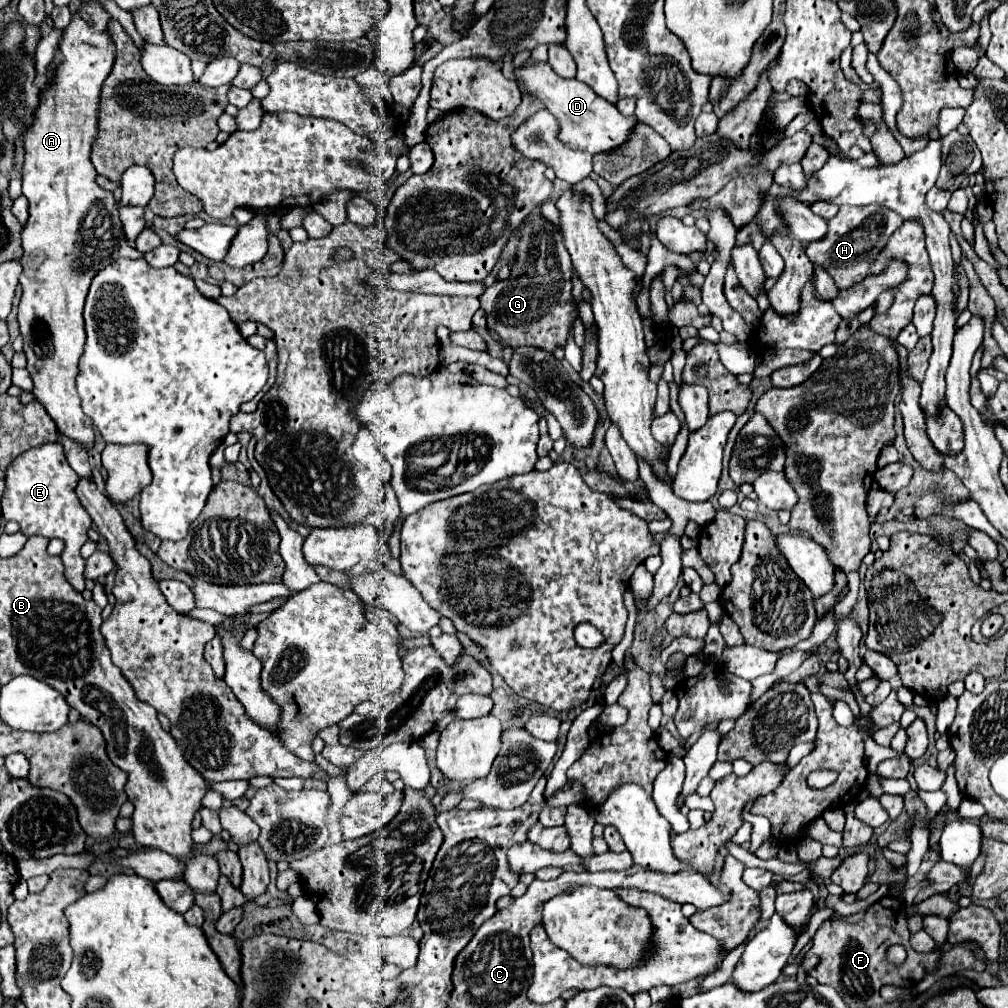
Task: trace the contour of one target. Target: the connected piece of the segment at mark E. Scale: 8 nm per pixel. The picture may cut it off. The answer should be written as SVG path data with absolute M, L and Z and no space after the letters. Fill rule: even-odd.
M48 443L44 447L26 451L24 455L16 457L6 471L6 489L2 495L2 517L4 521L16 521L20 525L20 531L26 537L42 535L48 539L54 537L62 539L66 543L66 549L62 551L66 579L76 591L84 591L86 561L80 557L78 551L82 543L88 539L86 531L90 529L92 521L88 519L88 513L76 499L74 493L76 479L78 475L68 465L60 443Z

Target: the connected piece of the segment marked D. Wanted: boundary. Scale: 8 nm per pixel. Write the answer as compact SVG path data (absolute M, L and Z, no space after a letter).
M528 59L512 71L516 81L524 85L524 91L534 99L542 101L546 111L550 111L558 119L558 139L572 149L588 153L610 151L618 147L628 137L630 129L636 125L636 119L624 119L624 115L620 115L612 103L600 99L586 83L580 83L578 79L560 77L552 71L552 67L546 61Z

